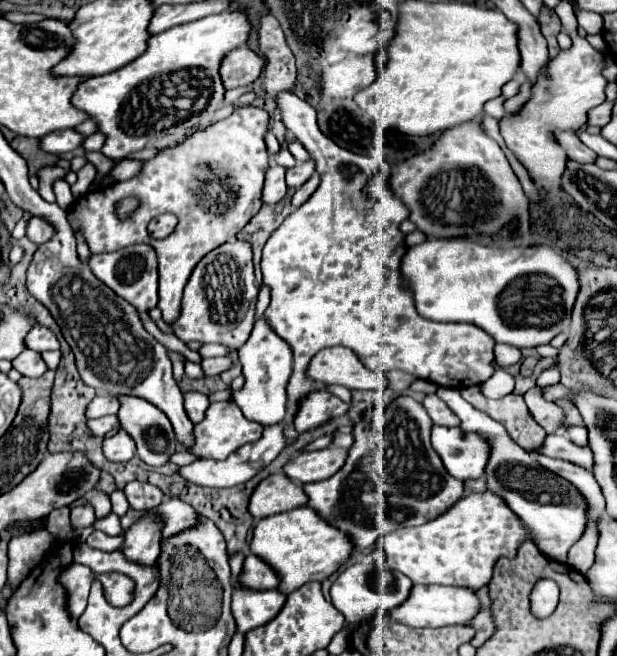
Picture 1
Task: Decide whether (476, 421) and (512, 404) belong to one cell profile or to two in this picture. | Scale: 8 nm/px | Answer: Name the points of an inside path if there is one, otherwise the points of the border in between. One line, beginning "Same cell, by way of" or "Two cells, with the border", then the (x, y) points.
Two cells, with the border (459, 389), (462, 398), (466, 402), (469, 402), (474, 408), (481, 410), (490, 418), (502, 424), (508, 431), (510, 438), (518, 446)

